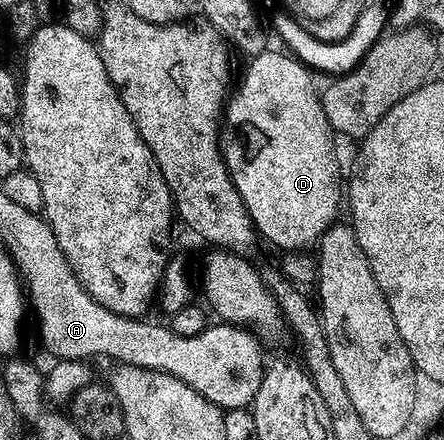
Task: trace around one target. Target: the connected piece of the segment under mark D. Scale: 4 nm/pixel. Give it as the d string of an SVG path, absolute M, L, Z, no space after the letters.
M265 49L262 54L255 56L249 62L252 64L245 69L244 80L241 81L240 88L237 91L235 88L234 94L227 100L226 110L222 115L222 154L232 183L236 187L236 192L242 197L257 232L263 238L265 235L274 246L281 247L281 252L300 253L308 249L311 243L312 246L319 244L321 237L327 233L328 228L337 222L336 214L342 211L342 179L340 183L340 167L336 164L336 151L332 148L334 132L332 126L326 121L321 92L318 87L316 91L315 85L312 84L313 72L291 54L285 53L283 50L280 50L281 52L272 50Z

